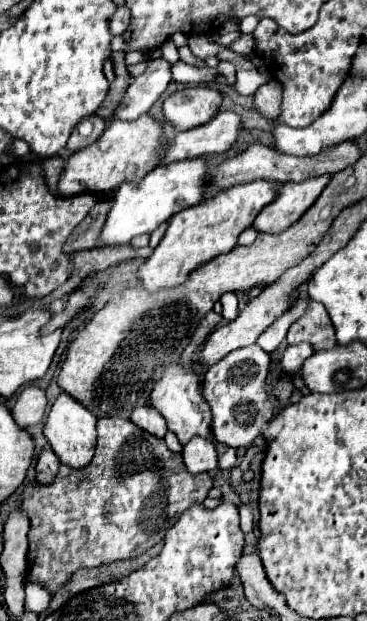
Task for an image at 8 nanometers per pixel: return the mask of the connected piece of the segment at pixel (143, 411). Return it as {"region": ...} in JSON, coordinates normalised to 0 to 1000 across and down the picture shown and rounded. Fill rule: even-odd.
{"region":[[[379,654],[379,657],[368,657],[368,660],[357,663],[351,676],[357,676],[368,686],[379,686],[379,689],[390,689],[395,696],[406,696],[406,699],[417,699],[417,702],[433,702],[433,705],[444,705],[450,696],[455,696],[450,673],[444,673],[417,654]]]}

